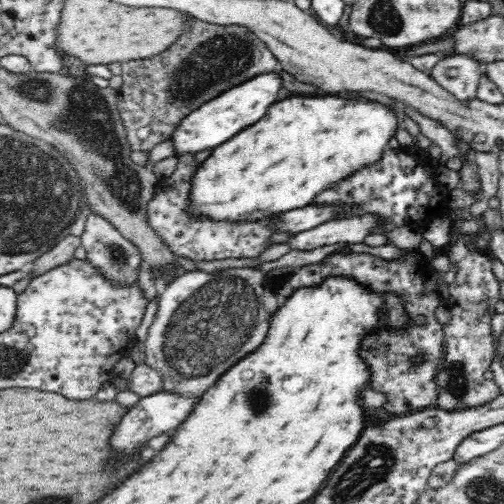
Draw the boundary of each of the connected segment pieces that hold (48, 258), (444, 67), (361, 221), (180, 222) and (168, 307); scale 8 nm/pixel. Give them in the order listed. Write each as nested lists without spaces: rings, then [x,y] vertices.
[[[78,234],[63,235],[59,242],[48,253],[39,256],[33,263],[25,266],[26,276],[14,283],[13,289],[16,295],[26,290],[26,287],[34,277],[42,276],[58,265],[66,264],[73,258],[74,252],[80,247]]]
[[[454,53],[436,63],[429,70],[429,75],[454,97],[460,100],[474,100],[477,98],[480,78],[485,64],[476,61],[472,53]]]
[[[366,214],[362,218],[344,218],[344,220],[330,220],[319,224],[312,230],[292,235],[287,244],[291,250],[310,252],[324,246],[338,243],[349,245],[364,243],[367,232],[376,224],[377,218],[373,214]]]
[[[186,154],[178,158],[175,171],[168,177],[160,178],[155,194],[149,202],[147,221],[153,230],[170,246],[170,250],[177,255],[187,256],[195,260],[224,260],[225,258],[254,258],[267,247],[270,232],[269,224],[273,216],[258,222],[212,222],[211,220],[197,220],[187,214],[187,196],[190,190],[190,179],[197,169],[192,161],[193,155]]]
[[[254,267],[226,268],[214,272],[184,271],[157,296],[157,309],[148,329],[143,363],[162,377],[159,392],[200,399],[221,374],[262,344],[269,327],[269,314],[262,294],[266,273]]]

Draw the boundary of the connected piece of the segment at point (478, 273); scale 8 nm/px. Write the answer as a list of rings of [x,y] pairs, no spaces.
[[[459,247],[450,248],[447,256],[450,262],[457,263],[458,270],[455,281],[449,284],[450,295],[446,304],[450,306],[452,320],[443,328],[445,356],[435,379],[442,390],[437,392],[434,406],[454,410],[483,405],[500,393],[493,380],[484,378],[494,354],[490,322],[495,314],[500,287],[493,275],[488,253],[471,253]]]

